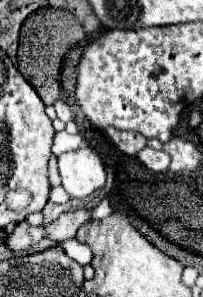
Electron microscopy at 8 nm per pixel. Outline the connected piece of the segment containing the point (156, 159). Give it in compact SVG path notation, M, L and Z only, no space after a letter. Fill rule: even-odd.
M145 146L141 152L137 152L137 158L139 158L149 170L153 170L153 172L167 172L169 162L171 162L171 158L169 158L167 152L163 152L163 150L153 150L153 148L149 148L149 146Z

